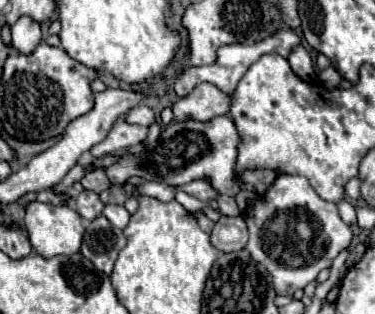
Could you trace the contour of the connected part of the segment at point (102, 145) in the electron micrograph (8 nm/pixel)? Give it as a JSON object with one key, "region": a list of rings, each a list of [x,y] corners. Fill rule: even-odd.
{"region":[[[119,118],[113,124],[113,128],[109,130],[107,138],[91,148],[91,156],[99,158],[103,154],[117,154],[117,152],[121,152],[125,148],[141,144],[145,140],[145,136],[147,136],[147,128],[145,126],[129,124],[129,122],[125,122],[125,118]]]}

